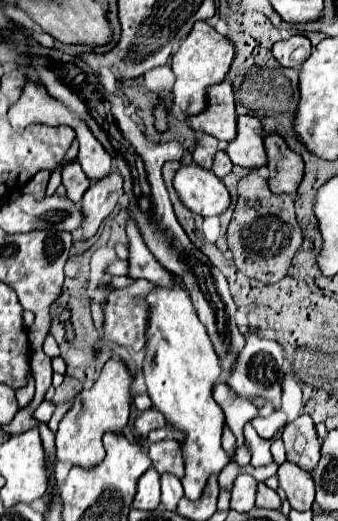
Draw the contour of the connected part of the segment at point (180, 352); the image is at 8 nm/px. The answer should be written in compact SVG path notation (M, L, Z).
M158 286L148 298L150 322L148 322L148 352L144 360L144 378L152 404L164 414L166 422L184 432L186 438L180 444L186 462L186 476L182 478L184 496L198 500L212 474L220 474L228 456L222 448L222 432L226 416L212 398L212 388L220 378L220 362L214 354L212 342L196 316L190 296L180 288Z

